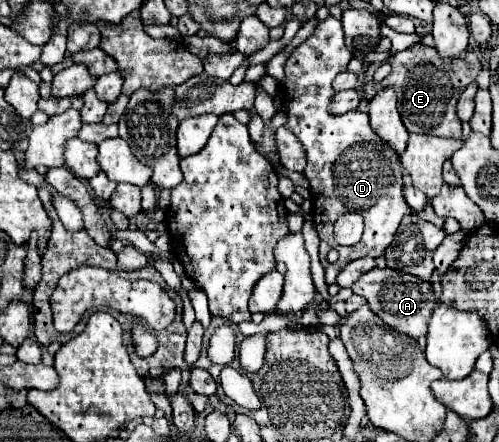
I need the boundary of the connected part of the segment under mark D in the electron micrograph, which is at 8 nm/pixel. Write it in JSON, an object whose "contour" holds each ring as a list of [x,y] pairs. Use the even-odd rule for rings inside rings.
{"contour":[[[327,17],[319,23],[309,39],[291,51],[285,63],[285,79],[281,85],[283,109],[287,115],[285,127],[295,133],[299,143],[307,153],[307,167],[303,175],[311,185],[311,203],[313,203],[313,223],[319,233],[319,257],[325,271],[341,271],[347,263],[359,257],[381,257],[403,219],[405,213],[411,213],[405,207],[403,197],[403,167],[399,153],[391,149],[389,143],[383,143],[379,135],[369,125],[369,115],[361,111],[349,111],[345,115],[331,115],[327,107],[335,95],[333,79],[347,71],[351,53],[343,43],[343,25],[335,17]],[[357,211],[365,217],[363,239],[353,247],[343,247],[333,239],[333,223],[349,213]],[[331,249],[339,251],[335,263],[327,261]]]}

